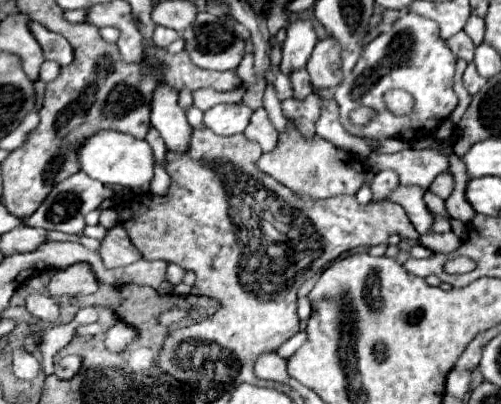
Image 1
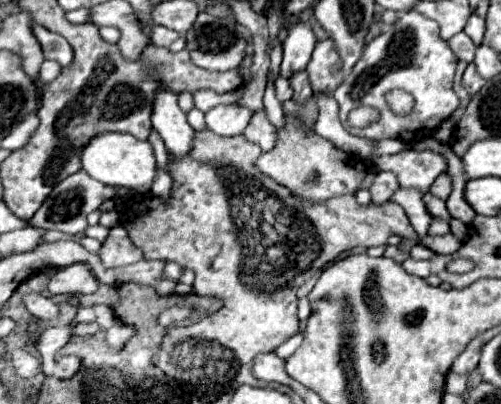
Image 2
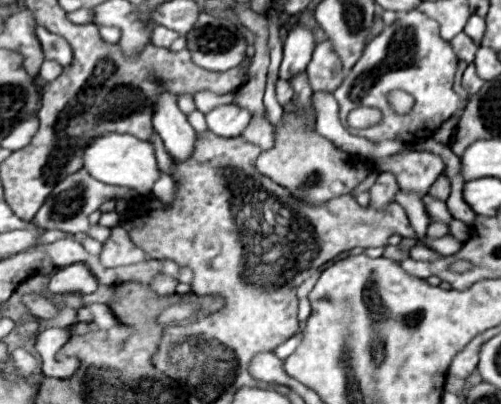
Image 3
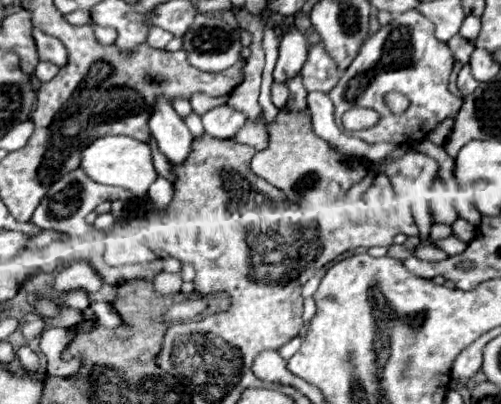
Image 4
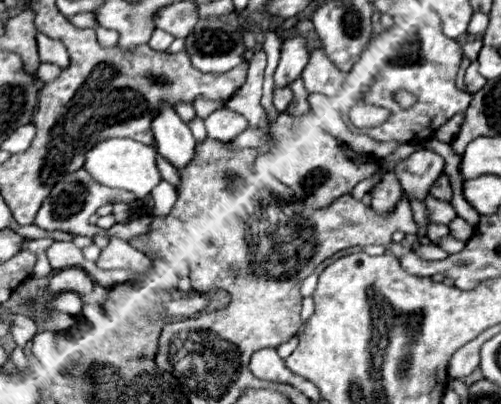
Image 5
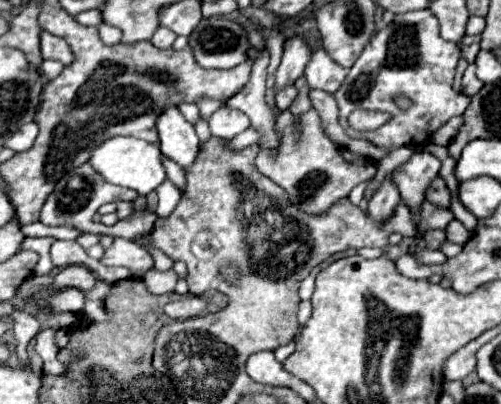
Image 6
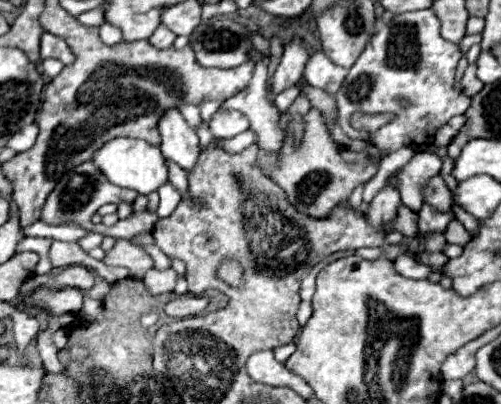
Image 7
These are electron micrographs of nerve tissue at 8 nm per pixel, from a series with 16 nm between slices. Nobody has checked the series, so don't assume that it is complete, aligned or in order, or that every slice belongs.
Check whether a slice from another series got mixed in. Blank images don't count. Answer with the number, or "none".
none

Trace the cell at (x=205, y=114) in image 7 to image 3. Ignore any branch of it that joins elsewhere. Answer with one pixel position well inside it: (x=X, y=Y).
(x=205, y=101)

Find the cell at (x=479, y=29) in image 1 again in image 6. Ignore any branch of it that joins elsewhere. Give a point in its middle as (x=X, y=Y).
(x=475, y=27)

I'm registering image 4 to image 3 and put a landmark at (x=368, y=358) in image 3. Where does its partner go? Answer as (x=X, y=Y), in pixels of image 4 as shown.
(x=373, y=357)

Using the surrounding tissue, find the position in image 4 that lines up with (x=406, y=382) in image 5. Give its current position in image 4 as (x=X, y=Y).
(x=408, y=384)

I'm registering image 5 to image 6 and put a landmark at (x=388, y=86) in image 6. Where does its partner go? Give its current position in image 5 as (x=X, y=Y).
(x=391, y=83)

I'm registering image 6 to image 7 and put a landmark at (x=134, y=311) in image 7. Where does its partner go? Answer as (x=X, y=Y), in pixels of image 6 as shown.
(x=134, y=311)

